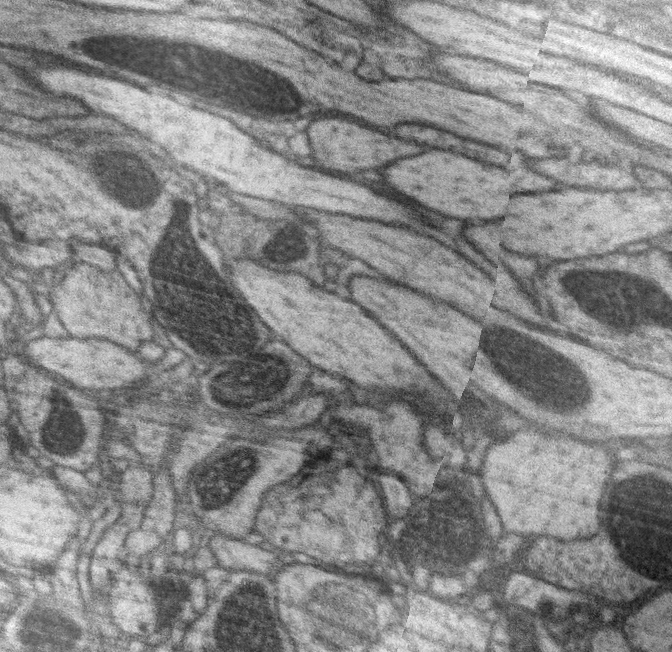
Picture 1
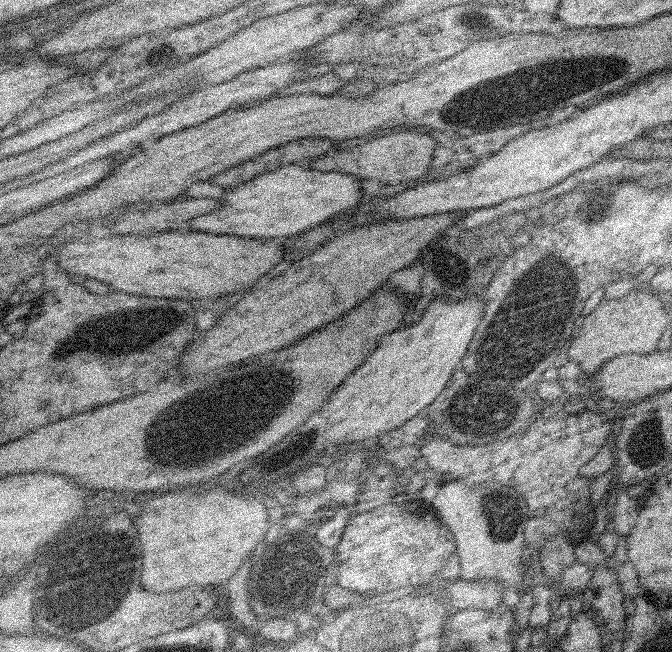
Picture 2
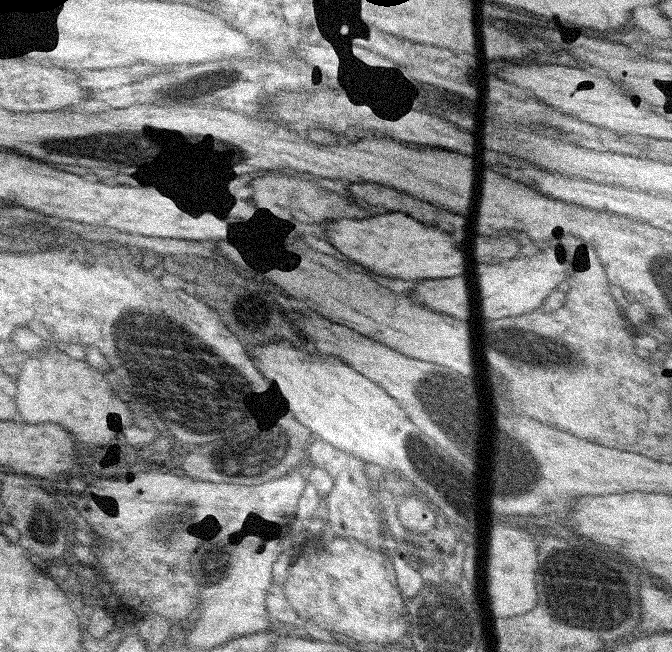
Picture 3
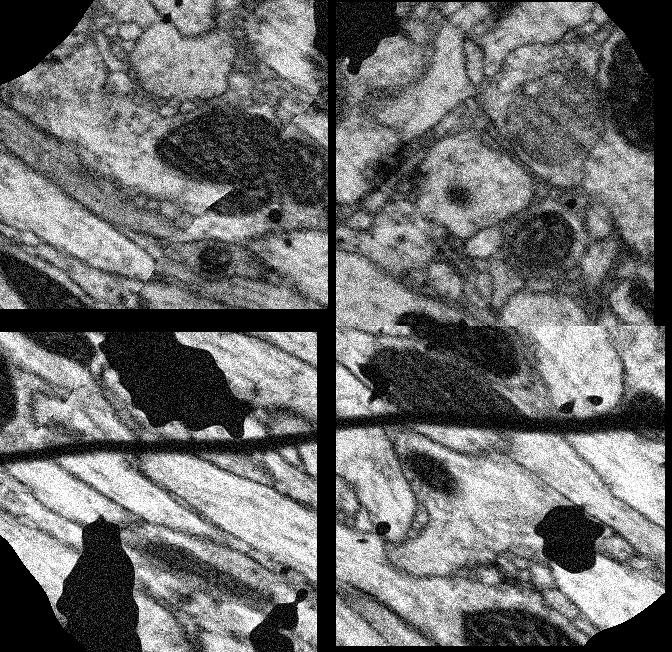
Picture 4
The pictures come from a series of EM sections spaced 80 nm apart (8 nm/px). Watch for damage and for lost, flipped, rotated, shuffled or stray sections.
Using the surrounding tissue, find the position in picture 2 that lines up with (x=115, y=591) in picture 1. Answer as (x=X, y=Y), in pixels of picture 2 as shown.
(x=595, y=622)

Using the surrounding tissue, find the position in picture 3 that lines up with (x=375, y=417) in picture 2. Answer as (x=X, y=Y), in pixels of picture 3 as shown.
(x=352, y=426)

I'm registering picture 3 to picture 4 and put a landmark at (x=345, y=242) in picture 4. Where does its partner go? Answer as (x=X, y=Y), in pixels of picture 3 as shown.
(x=325, y=458)

